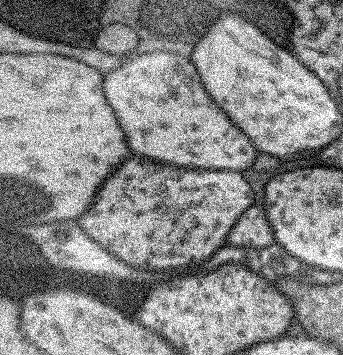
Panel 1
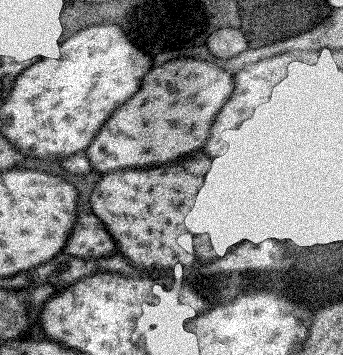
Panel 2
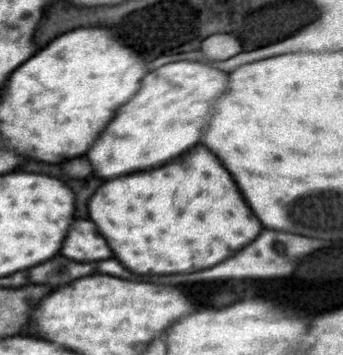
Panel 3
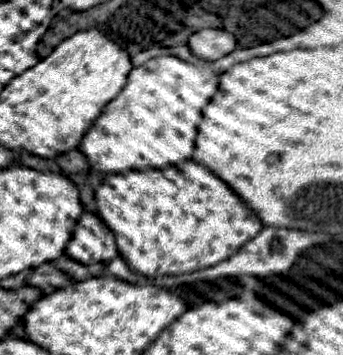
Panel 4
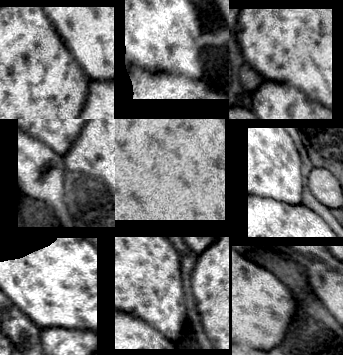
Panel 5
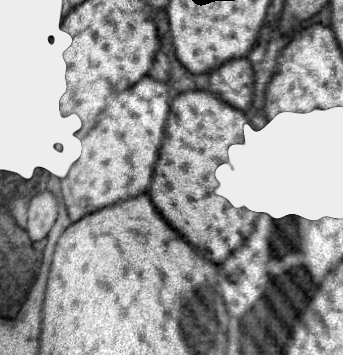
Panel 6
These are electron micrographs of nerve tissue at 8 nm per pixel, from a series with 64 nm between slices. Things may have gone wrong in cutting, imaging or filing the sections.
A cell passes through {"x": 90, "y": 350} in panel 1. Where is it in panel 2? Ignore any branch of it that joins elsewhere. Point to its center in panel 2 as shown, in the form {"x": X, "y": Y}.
{"x": 236, "y": 345}

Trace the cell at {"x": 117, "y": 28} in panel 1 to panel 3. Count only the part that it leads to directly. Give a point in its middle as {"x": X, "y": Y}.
{"x": 220, "y": 47}

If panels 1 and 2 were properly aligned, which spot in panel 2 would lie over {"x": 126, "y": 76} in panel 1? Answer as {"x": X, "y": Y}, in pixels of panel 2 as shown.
{"x": 217, "y": 77}

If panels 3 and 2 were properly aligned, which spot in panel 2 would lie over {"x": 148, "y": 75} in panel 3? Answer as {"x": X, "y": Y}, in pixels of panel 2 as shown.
{"x": 146, "y": 73}

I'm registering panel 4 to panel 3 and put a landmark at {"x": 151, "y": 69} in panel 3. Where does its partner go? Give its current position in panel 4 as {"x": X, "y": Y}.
{"x": 141, "y": 62}

